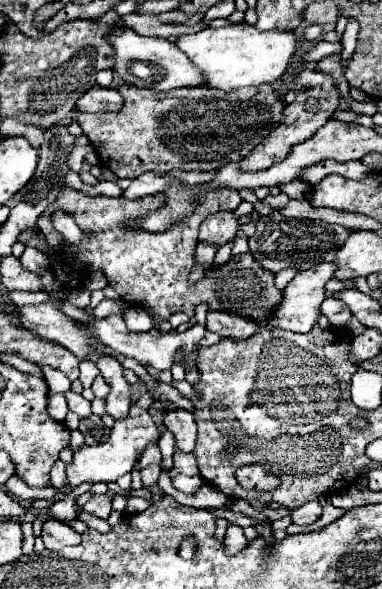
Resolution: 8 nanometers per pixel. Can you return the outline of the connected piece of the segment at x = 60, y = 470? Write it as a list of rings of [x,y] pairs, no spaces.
[[[58,460],[56,462],[56,466],[52,468],[52,474],[50,474],[52,478],[50,478],[50,482],[52,482],[52,486],[56,488],[56,490],[62,490],[64,488],[64,494],[68,494],[70,492],[70,488],[68,488],[68,480],[66,480],[66,464],[62,462],[62,460]]]

